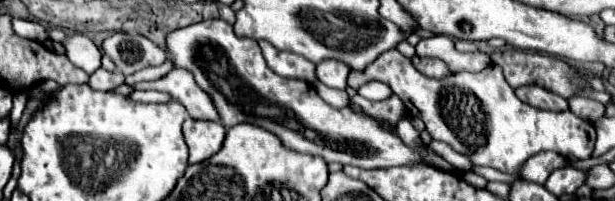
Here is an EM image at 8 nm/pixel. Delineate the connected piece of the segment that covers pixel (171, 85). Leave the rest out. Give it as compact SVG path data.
M183 68L171 70L167 76L155 80L155 82L137 82L135 90L157 90L165 92L171 98L179 100L191 118L195 120L219 120L219 112L211 100L211 96L197 86L191 72L185 72Z

